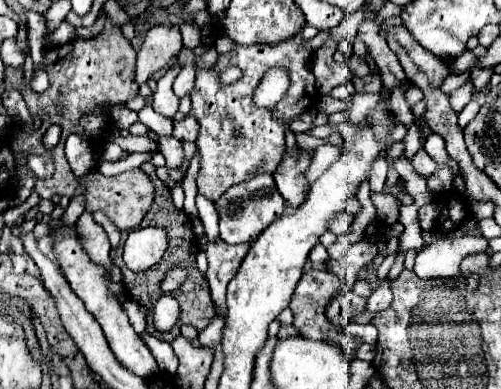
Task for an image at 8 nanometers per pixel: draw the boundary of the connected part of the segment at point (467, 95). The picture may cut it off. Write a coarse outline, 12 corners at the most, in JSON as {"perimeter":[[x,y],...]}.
{"perimeter":[[472,78],[460,88],[446,94],[450,106],[462,112],[470,102],[474,90]]}

